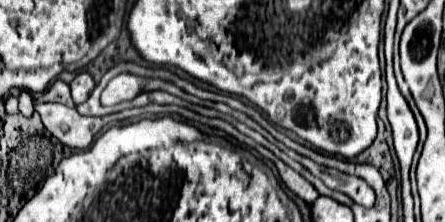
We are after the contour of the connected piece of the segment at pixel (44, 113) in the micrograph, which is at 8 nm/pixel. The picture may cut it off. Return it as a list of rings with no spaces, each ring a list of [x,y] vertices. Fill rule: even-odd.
[[[37,103],[37,105],[35,105],[35,111],[41,115],[45,129],[47,129],[53,137],[57,137],[63,145],[69,145],[69,147],[73,147],[73,149],[87,149],[87,147],[93,143],[95,135],[97,135],[103,127],[107,127],[109,123],[113,123],[113,121],[123,121],[123,119],[129,119],[129,117],[137,117],[137,115],[143,115],[143,113],[151,113],[151,115],[177,113],[177,115],[181,115],[183,119],[187,119],[187,121],[191,121],[191,123],[197,121],[197,123],[203,123],[203,125],[211,125],[211,127],[223,129],[223,131],[227,131],[231,137],[237,133],[237,129],[235,129],[231,123],[227,123],[227,121],[209,119],[209,117],[203,117],[203,115],[199,115],[199,113],[193,113],[193,111],[189,111],[189,109],[185,109],[185,107],[179,107],[179,105],[157,105],[157,103],[149,103],[149,105],[145,105],[145,107],[125,109],[125,111],[107,115],[107,117],[87,117],[87,115],[79,115],[77,109],[71,109],[71,107],[61,105],[61,103]]]

